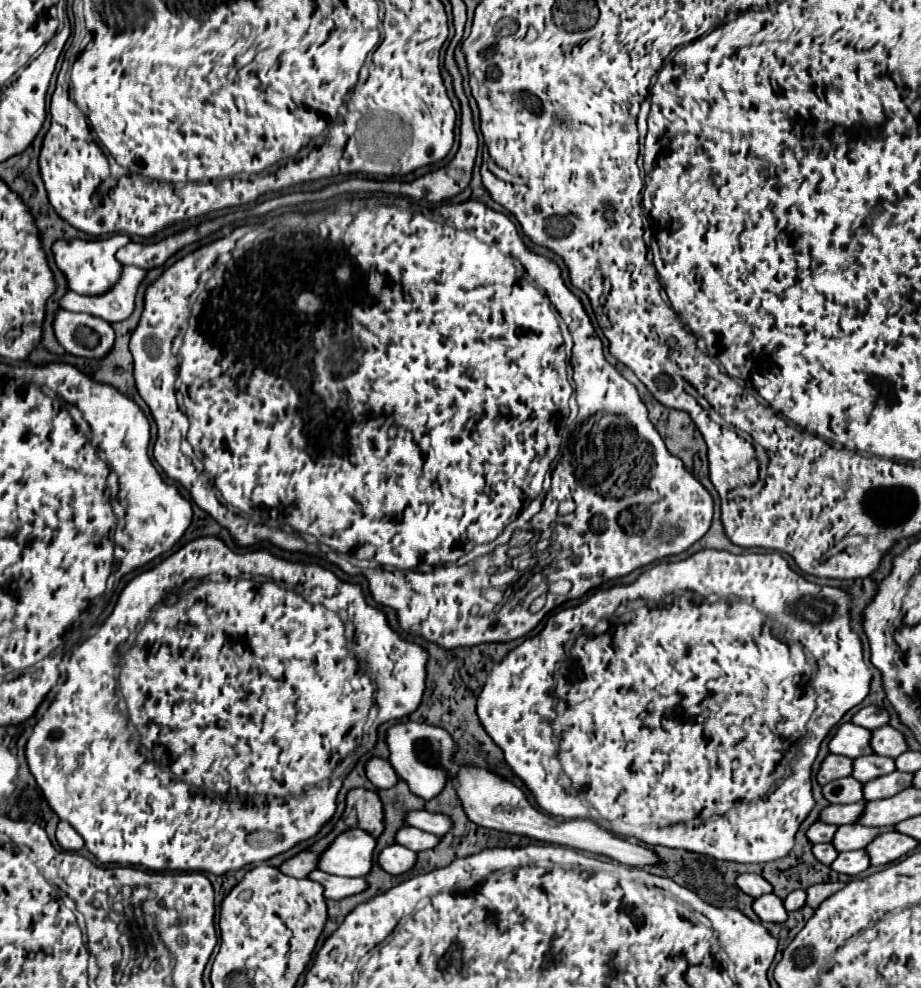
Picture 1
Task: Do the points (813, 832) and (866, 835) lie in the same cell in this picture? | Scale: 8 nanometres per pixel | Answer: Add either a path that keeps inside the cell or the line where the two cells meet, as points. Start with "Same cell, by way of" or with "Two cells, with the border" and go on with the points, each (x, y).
Two cells, with the border (832, 843), (838, 828)

